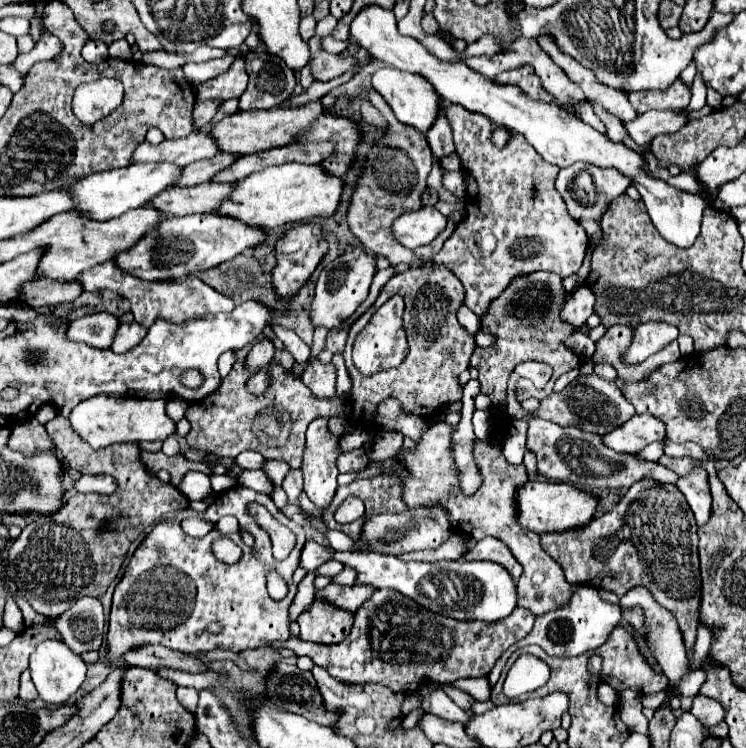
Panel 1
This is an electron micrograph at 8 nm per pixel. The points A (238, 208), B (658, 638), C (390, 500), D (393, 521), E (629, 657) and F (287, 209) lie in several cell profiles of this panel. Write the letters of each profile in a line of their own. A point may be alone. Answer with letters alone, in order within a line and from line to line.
A F
B
C
D
E

